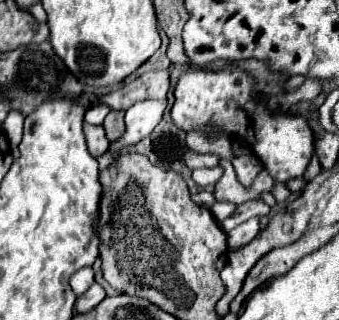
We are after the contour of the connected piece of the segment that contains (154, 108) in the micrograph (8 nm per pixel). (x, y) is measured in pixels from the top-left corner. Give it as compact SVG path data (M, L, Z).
M146 100L136 102L132 108L126 110L126 132L110 142L110 152L120 152L120 148L130 148L152 134L156 124L162 120L166 108L166 100Z

